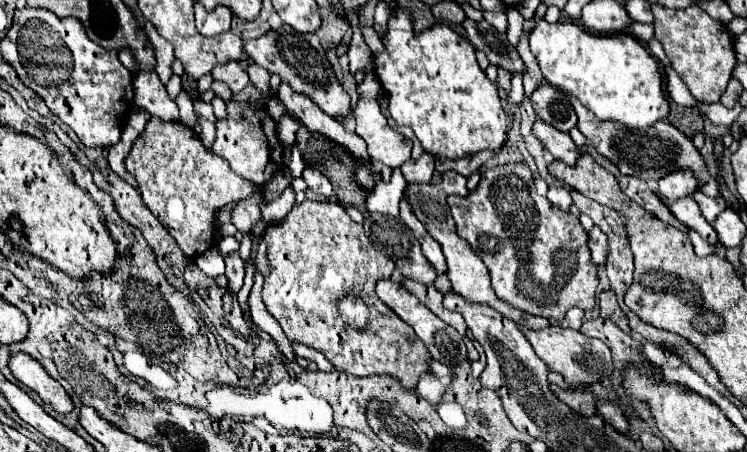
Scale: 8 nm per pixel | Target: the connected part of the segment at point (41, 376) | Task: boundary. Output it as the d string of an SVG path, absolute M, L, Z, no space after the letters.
M26 353L12 355L10 357L10 371L18 381L28 385L32 391L36 391L40 395L40 399L44 403L48 403L56 413L66 415L74 409L74 403L68 397L68 393L64 391L64 387L58 381L54 381L46 373L46 369L30 355L26 355Z

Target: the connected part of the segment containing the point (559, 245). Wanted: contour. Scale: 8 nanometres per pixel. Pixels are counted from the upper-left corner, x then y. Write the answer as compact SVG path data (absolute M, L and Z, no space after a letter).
M506 163L482 171L478 187L466 197L450 195L448 205L456 221L456 233L466 239L472 251L486 263L492 275L492 287L500 299L520 307L530 315L540 315L556 321L564 319L566 311L572 307L580 307L582 311L594 309L598 271L590 259L588 235L576 215L554 207L546 197L536 193L534 177L526 163Z

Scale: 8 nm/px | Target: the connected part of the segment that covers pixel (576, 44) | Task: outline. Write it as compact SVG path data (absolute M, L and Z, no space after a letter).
M542 19L530 33L530 49L542 69L544 79L550 85L572 91L600 119L620 121L628 127L650 127L668 115L668 99L664 95L664 81L658 61L628 33L592 35L574 23L548 23Z

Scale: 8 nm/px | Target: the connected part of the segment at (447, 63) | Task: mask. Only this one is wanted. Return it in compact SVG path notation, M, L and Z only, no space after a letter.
M396 11L388 19L388 29L382 37L384 51L376 55L374 73L388 93L388 111L392 119L400 125L412 127L424 151L434 157L460 159L474 155L482 149L498 149L506 141L506 113L500 105L498 87L486 77L486 73L478 67L474 47L466 37L458 35L444 23L436 23L422 33L414 33L412 19L406 15L410 11Z

